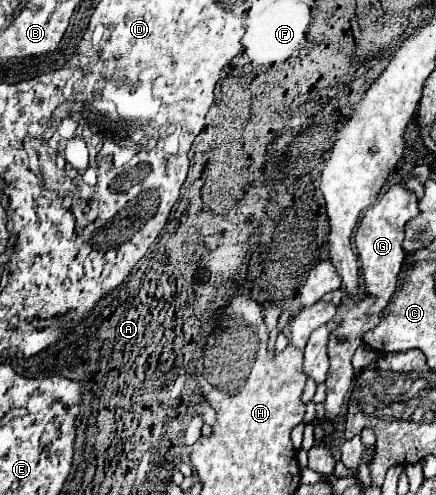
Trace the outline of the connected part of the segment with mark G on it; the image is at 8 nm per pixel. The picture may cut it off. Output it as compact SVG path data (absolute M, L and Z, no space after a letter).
M399 180L369 208L373 212L373 216L371 216L373 224L365 226L365 214L361 218L361 224L355 232L355 248L357 248L357 254L359 254L359 262L361 262L361 276L363 276L365 292L377 296L369 314L381 312L387 306L387 302L389 302L389 298L395 290L397 274L399 274L403 260L405 260L405 250L403 250L405 224L419 214L417 204L419 204L419 200L417 200L415 192L407 190L405 182Z

